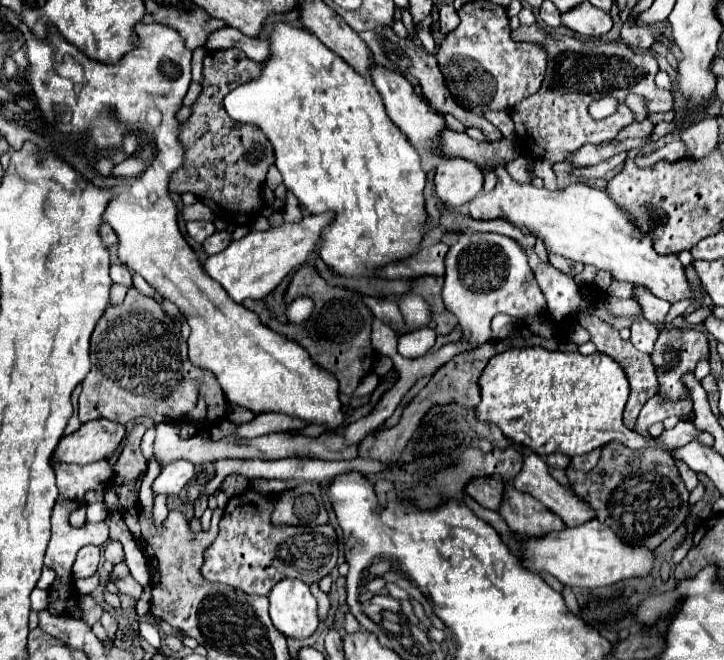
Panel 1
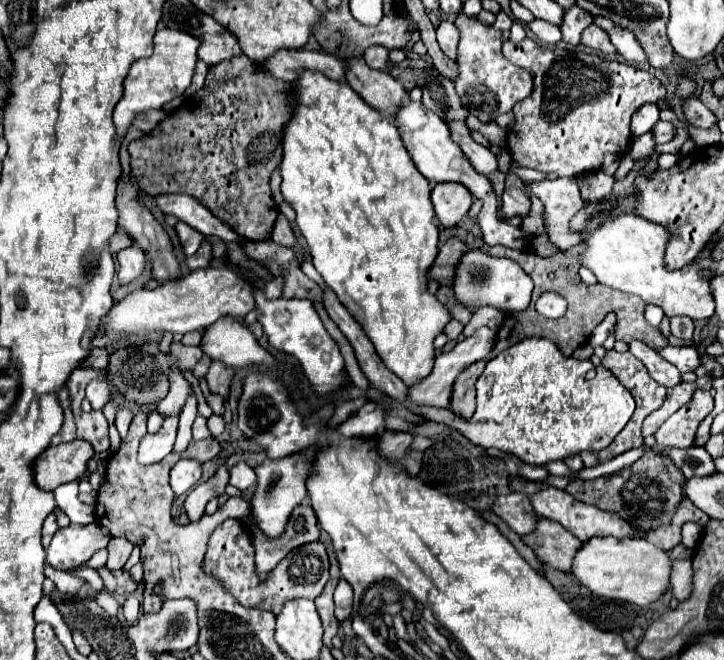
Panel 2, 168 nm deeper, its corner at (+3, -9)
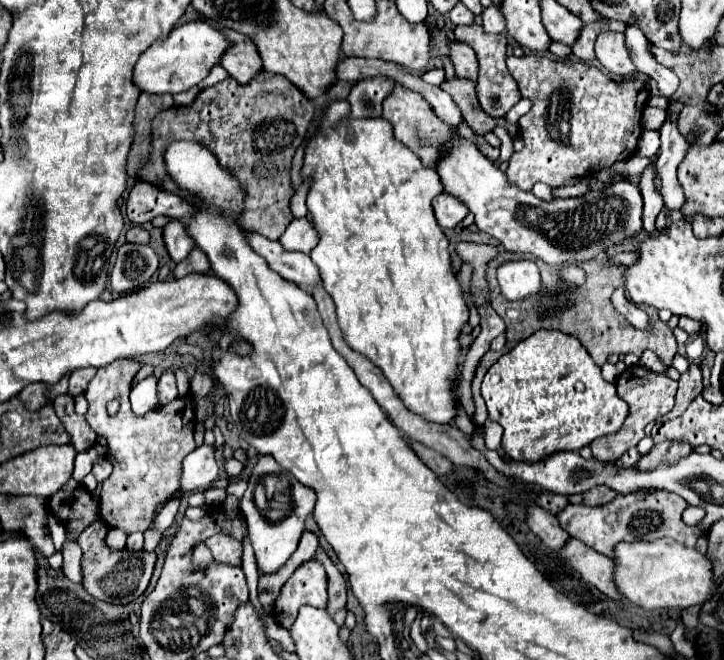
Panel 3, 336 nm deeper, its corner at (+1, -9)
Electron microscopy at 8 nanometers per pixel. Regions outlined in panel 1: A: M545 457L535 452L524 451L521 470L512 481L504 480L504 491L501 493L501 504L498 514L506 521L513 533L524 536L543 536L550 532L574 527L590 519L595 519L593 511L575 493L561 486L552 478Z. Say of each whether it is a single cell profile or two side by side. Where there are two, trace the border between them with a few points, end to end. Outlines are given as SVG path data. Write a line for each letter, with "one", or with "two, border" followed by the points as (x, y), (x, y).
A: two, border (511, 481), (515, 487), (529, 493), (550, 511), (553, 511), (565, 526)

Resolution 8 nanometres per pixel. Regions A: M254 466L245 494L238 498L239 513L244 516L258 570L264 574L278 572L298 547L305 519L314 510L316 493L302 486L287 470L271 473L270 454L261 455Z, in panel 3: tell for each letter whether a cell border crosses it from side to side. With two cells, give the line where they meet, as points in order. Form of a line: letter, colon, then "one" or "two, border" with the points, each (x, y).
A: one

